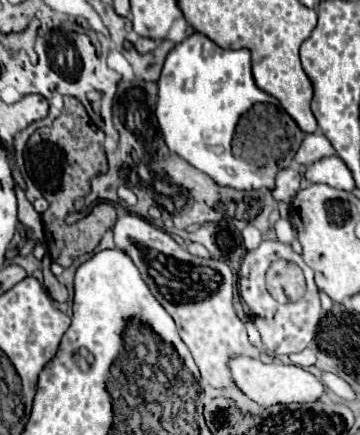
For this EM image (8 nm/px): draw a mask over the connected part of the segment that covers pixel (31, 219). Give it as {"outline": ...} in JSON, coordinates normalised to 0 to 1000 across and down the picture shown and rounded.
{"outline":[[[47,434],[47,457],[53,457],[53,508],[92,531],[92,545],[119,559],[119,513],[114,513],[114,494],[92,480],[92,471],[69,457],[69,444],[58,434]]]}

